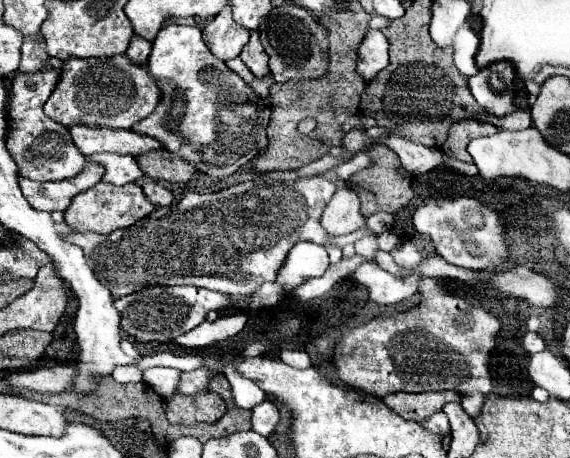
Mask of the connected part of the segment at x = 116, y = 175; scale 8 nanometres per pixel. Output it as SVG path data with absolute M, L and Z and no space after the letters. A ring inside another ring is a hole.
M99 152L87 156L87 160L99 164L105 168L105 174L101 182L109 182L115 186L123 186L129 182L135 182L143 176L143 172L137 166L137 160L129 154L113 154L113 152Z

